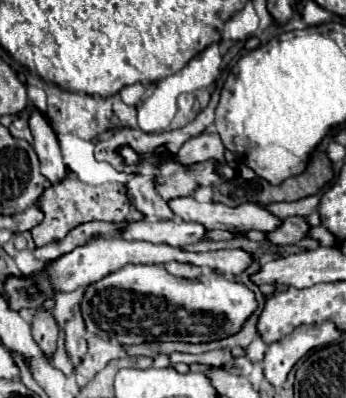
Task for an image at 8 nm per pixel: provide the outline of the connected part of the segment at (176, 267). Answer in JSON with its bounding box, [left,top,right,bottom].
[164,261,202,279]

